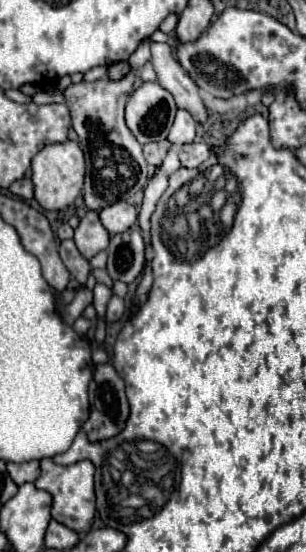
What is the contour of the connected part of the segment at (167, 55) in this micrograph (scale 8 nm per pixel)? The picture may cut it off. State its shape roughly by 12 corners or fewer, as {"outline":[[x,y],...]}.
{"outline":[[152,42],[158,82],[198,124],[208,120],[200,90],[170,44]]}

